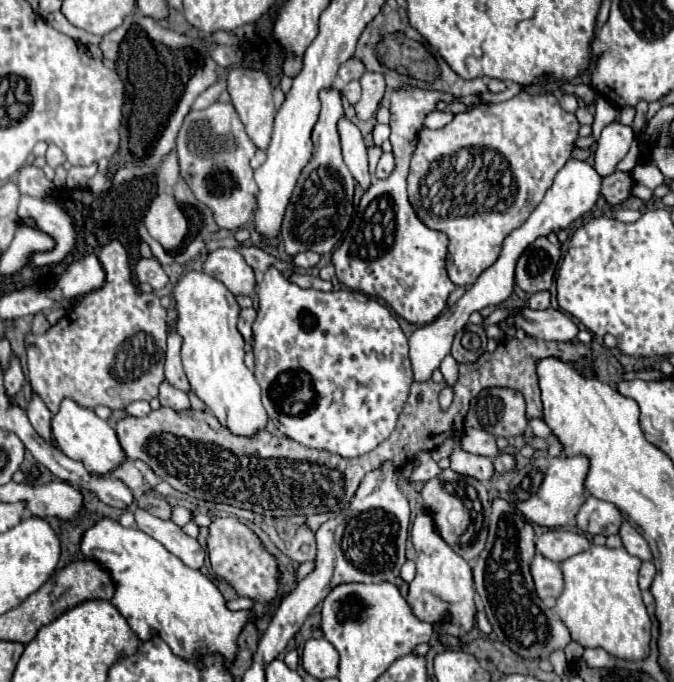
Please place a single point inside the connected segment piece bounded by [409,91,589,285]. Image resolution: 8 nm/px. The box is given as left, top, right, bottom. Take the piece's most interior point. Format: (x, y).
(477, 179)

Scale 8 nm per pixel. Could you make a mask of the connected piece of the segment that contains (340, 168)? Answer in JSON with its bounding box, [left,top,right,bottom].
[281,89,355,257]

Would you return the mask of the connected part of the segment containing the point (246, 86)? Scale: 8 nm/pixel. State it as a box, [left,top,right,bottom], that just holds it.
[227,69,275,151]

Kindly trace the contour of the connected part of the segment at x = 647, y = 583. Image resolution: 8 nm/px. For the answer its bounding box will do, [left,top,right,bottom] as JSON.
[639,561,655,591]

